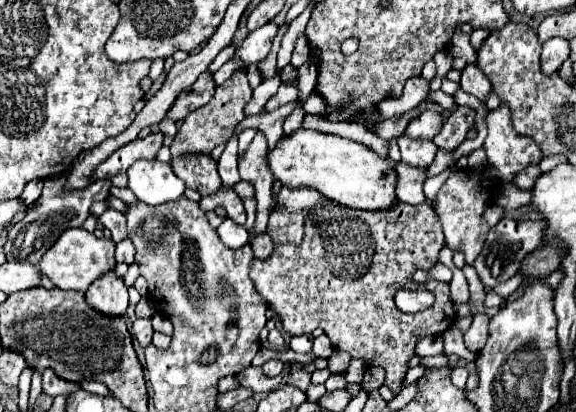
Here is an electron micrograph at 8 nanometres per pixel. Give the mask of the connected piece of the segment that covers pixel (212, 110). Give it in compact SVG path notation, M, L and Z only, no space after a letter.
M234 72L222 86L216 86L216 92L210 98L210 102L206 106L196 108L192 114L184 118L184 124L174 136L174 142L170 146L172 160L186 154L210 154L216 146L224 144L234 134L234 128L244 120L242 110L250 102L250 98L252 98L252 90L248 86L246 72Z

